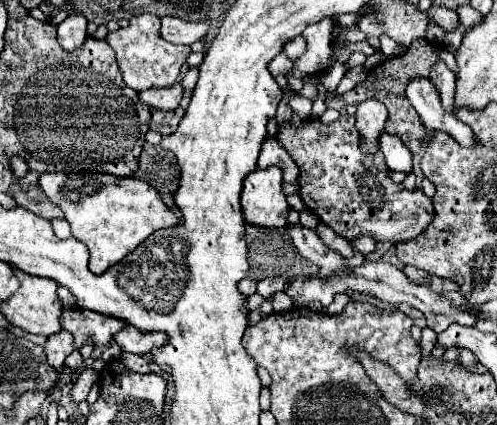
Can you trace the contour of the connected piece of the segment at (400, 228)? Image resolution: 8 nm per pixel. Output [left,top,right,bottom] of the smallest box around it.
[277,115,433,241]

